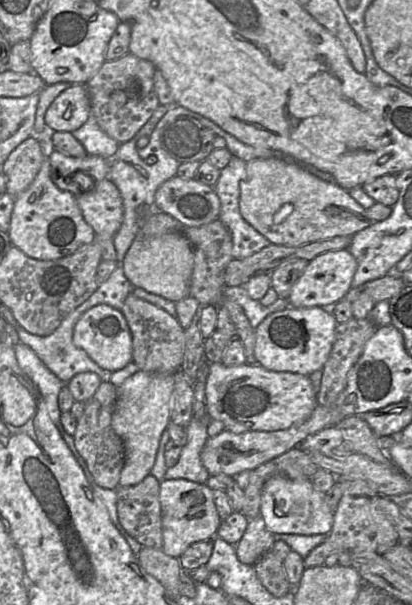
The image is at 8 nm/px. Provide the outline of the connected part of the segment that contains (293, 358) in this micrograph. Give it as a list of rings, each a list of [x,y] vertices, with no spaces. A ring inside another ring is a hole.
[[[288,307],[267,316],[255,329],[254,353],[257,364],[271,371],[303,375],[323,369],[335,341],[337,321],[328,308]]]

